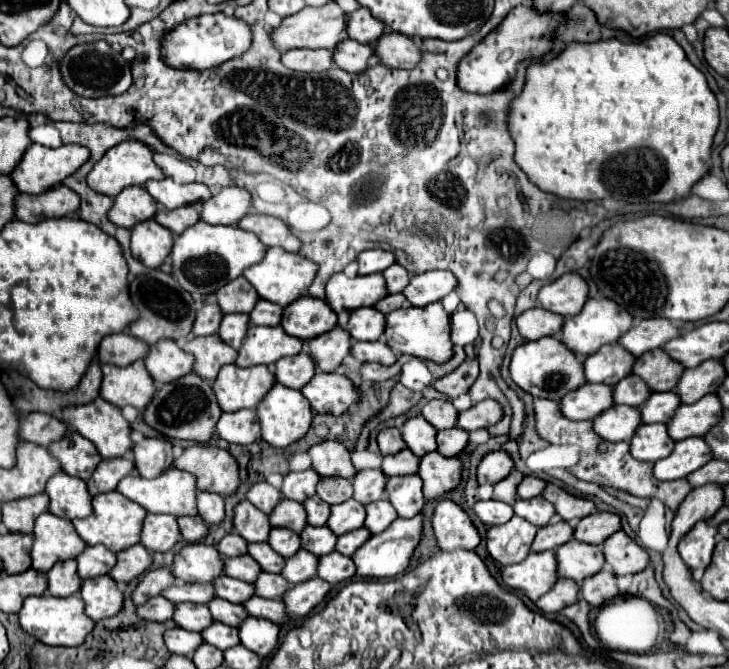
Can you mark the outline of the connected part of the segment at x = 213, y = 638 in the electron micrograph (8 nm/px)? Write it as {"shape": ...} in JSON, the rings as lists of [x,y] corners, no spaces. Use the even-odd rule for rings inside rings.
{"shape":[[[212,622],[212,626],[208,626],[206,630],[200,632],[204,642],[220,648],[220,650],[226,650],[228,646],[236,646],[240,644],[240,638],[238,638],[238,630],[232,628],[232,626],[226,626],[222,622]]]}

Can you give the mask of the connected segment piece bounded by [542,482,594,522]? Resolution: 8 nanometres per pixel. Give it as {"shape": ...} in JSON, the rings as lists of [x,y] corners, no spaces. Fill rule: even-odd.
{"shape":[[[552,482],[546,484],[542,496],[554,504],[556,512],[562,516],[562,520],[580,520],[588,514],[592,514],[592,508],[594,508],[594,502],[592,500],[586,500],[586,498],[578,498],[578,496],[572,496],[568,492],[564,492],[562,488],[554,486]]]}

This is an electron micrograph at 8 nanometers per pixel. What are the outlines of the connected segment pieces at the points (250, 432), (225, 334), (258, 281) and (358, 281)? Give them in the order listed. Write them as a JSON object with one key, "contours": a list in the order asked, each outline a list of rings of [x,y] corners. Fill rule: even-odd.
{"contours":[[[[242,408],[236,412],[224,412],[216,424],[220,438],[232,444],[252,444],[260,434],[260,424],[256,422],[256,412]]],[[[224,314],[218,336],[224,338],[224,342],[232,348],[240,348],[240,342],[244,340],[244,330],[248,330],[248,316],[246,314]]],[[[268,248],[264,258],[256,266],[250,266],[244,270],[244,278],[256,288],[260,298],[274,302],[274,304],[280,304],[280,306],[286,306],[288,302],[298,298],[312,284],[314,274],[316,274],[314,262],[302,258],[300,254],[286,252],[282,248]]],[[[338,272],[326,282],[326,302],[336,314],[362,306],[374,306],[378,298],[384,298],[384,294],[386,290],[382,274],[348,278],[344,272]]]]}

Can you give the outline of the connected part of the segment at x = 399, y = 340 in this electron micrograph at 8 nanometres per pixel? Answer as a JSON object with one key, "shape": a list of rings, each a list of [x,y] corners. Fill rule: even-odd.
{"shape":[[[440,302],[428,304],[424,308],[398,308],[392,314],[386,314],[386,330],[384,342],[390,346],[394,354],[408,354],[424,360],[446,362],[452,356],[452,342],[450,342],[450,316],[444,312]]]}

